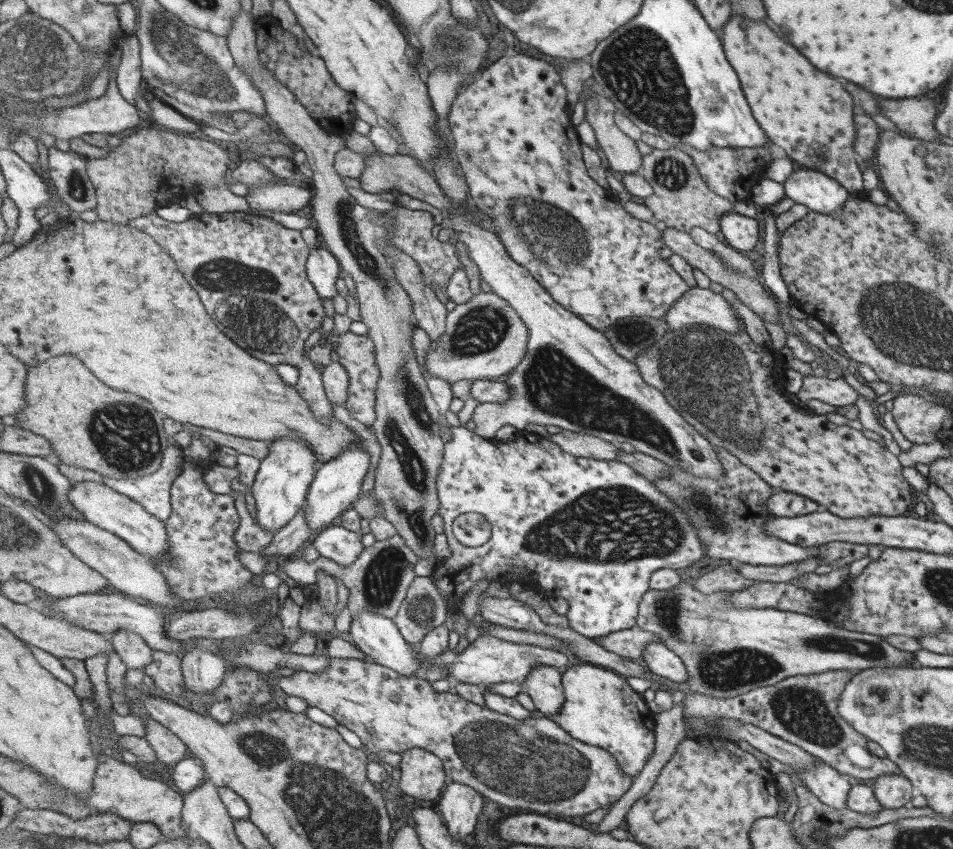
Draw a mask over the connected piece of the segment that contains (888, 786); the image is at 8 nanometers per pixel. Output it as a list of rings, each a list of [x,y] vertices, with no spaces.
[[[880,774],[874,779],[871,789],[883,809],[899,808],[914,795],[911,784],[901,774]]]

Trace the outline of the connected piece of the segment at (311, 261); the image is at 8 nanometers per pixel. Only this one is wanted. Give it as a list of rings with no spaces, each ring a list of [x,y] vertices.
[[[314,247],[310,249],[308,258],[308,277],[316,286],[323,298],[331,299],[337,296],[337,278],[342,268],[338,258],[327,248]]]

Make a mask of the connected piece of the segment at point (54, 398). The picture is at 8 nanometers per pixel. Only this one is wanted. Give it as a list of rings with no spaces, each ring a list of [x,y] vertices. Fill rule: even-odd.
[[[73,354],[59,356],[41,366],[31,368],[26,392],[26,407],[13,416],[19,426],[44,436],[52,444],[54,450],[52,459],[85,470],[93,470],[115,480],[155,474],[162,467],[165,453],[168,452],[170,445],[169,435],[163,428],[165,418],[161,416],[161,412],[157,412],[151,406],[151,402],[139,396],[121,390],[111,390]]]

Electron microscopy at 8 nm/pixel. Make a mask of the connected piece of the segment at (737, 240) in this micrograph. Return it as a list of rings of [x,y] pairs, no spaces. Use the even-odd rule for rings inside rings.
[[[732,210],[719,217],[719,230],[727,245],[747,253],[757,242],[757,222],[753,218],[739,215]]]

